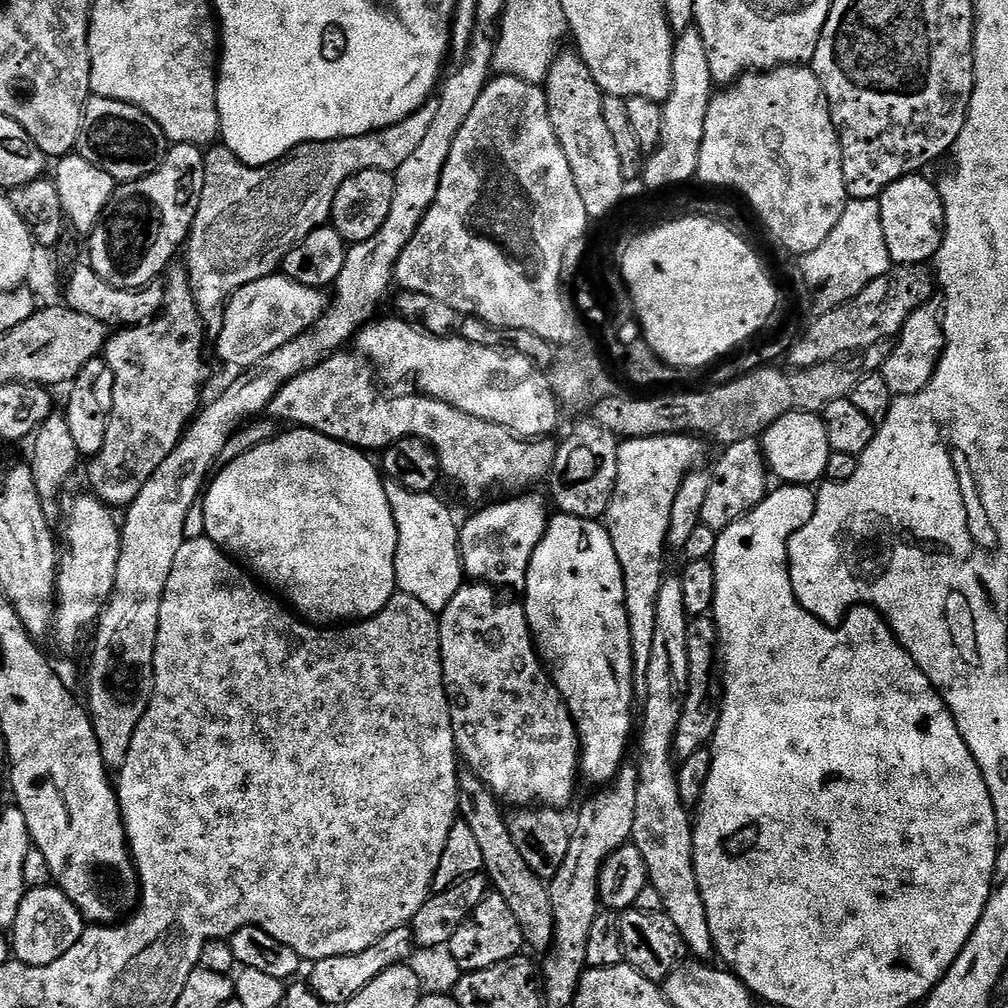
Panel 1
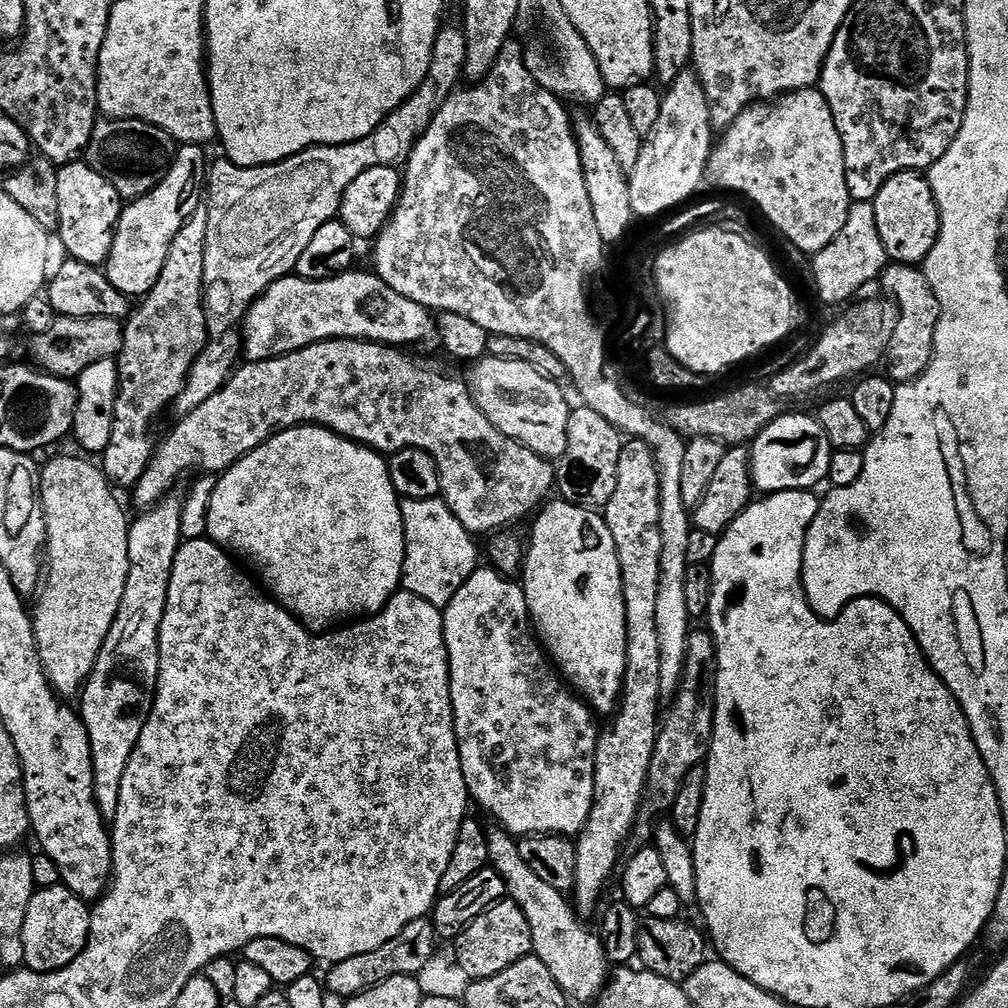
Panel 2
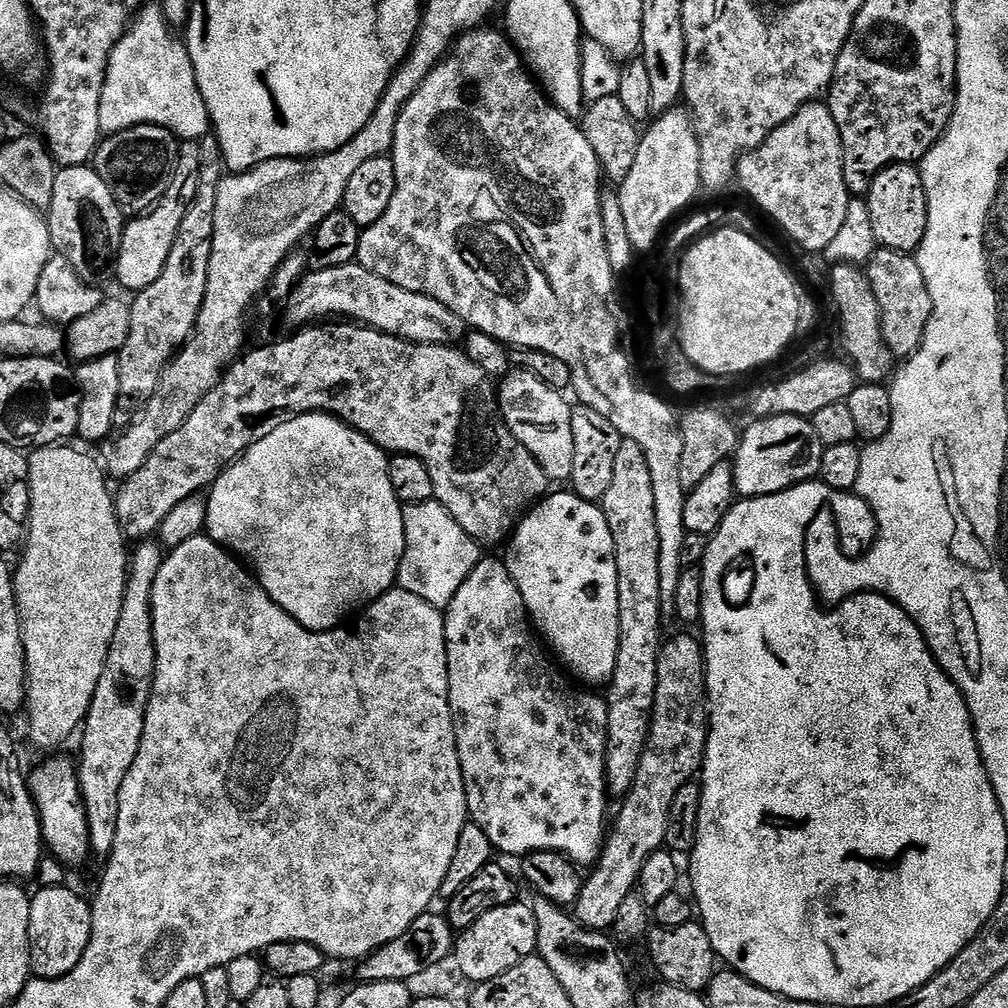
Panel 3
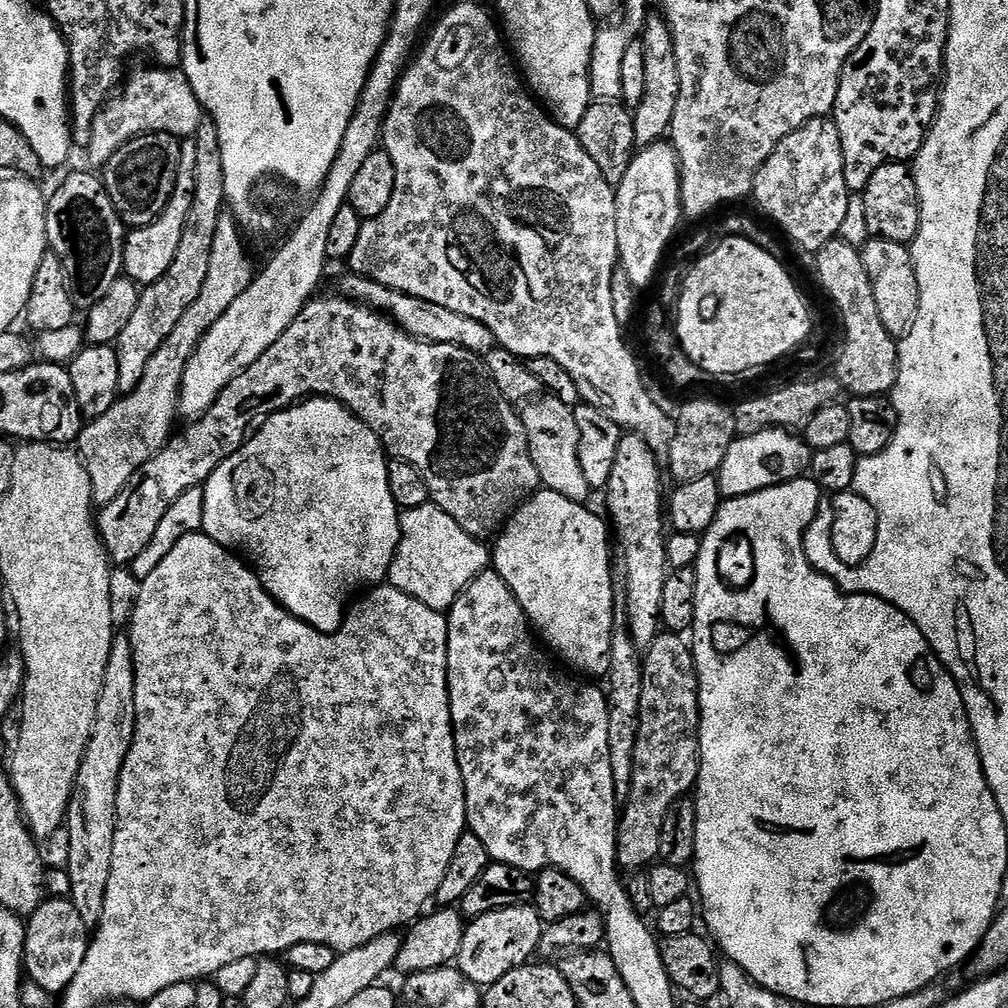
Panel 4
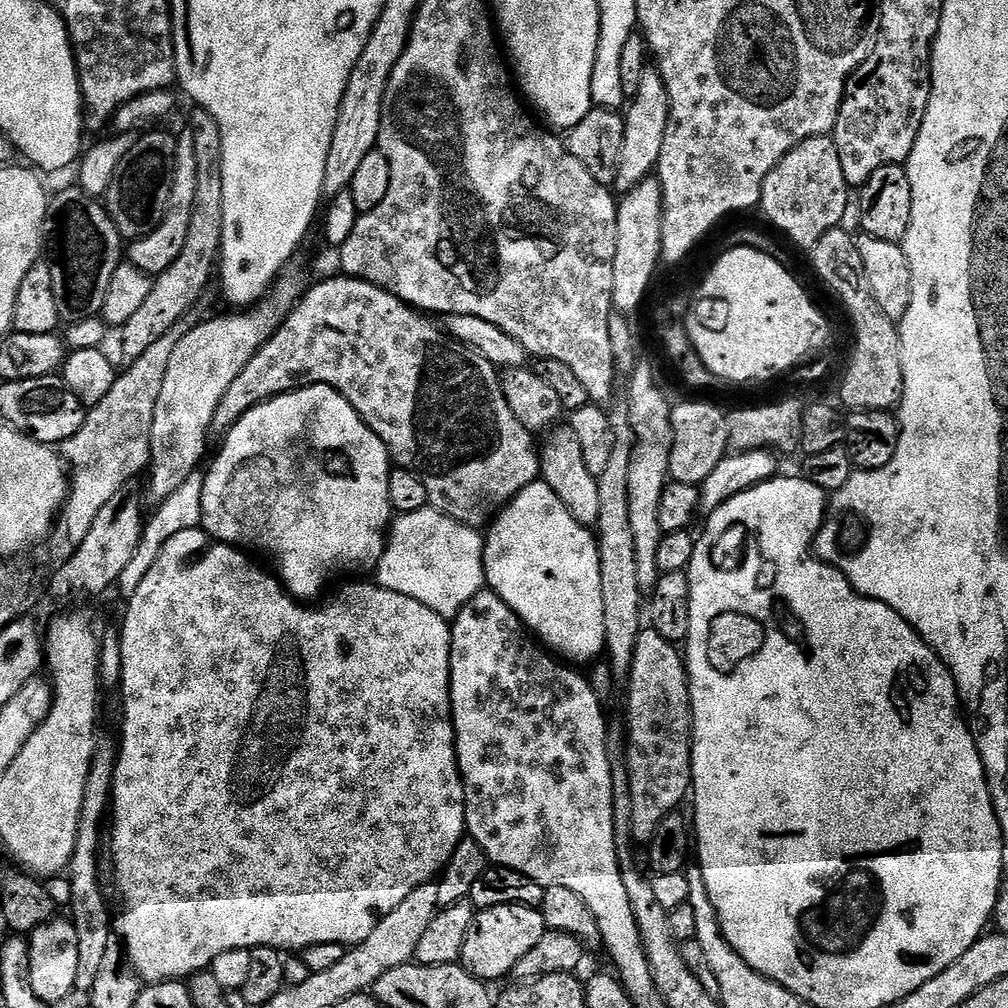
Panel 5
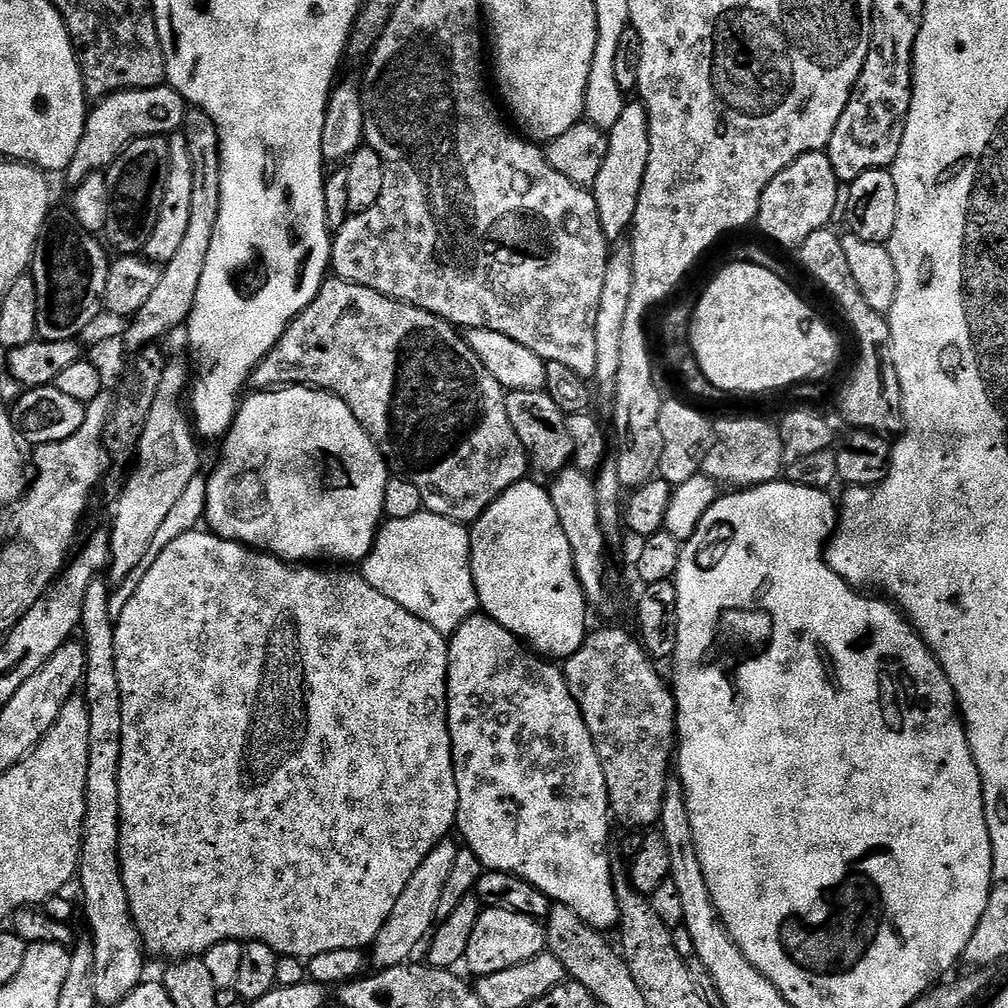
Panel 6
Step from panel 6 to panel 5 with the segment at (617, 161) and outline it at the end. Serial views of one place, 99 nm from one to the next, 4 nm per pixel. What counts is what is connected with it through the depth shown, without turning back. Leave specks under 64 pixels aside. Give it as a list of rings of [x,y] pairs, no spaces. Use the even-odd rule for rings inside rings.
[[[649,66],[642,74],[638,94],[630,97],[624,116],[624,141],[622,142],[622,162],[618,166],[618,178],[614,188],[625,194],[653,175],[656,163],[662,154],[662,138],[666,138],[666,126],[670,118],[670,98],[659,71]]]

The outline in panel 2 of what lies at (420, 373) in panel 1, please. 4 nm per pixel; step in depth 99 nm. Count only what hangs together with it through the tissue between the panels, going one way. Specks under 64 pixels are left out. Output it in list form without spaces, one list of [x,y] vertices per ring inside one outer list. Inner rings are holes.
[[[489,354],[471,365],[466,387],[473,403],[502,434],[516,440],[523,448],[536,452],[545,460],[559,461],[566,450],[570,403],[561,385],[542,378],[527,359],[503,360]]]

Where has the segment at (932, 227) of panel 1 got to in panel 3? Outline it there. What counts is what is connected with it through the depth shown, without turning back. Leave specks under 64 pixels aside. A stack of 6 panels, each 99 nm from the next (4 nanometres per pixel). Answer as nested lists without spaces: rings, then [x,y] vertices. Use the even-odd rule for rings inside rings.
[[[891,164],[881,170],[868,185],[866,203],[877,245],[888,248],[891,252],[915,253],[928,225],[928,199],[917,165]]]

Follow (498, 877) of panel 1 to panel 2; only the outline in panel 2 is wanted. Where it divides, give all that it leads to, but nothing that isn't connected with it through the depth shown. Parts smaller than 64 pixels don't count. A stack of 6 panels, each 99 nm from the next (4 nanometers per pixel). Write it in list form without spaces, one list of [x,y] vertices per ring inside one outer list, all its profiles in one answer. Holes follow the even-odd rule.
[[[499,826],[493,829],[493,832],[489,831],[486,836],[488,863],[502,878],[507,899],[513,900],[520,907],[530,926],[532,952],[542,962],[542,966],[550,970],[550,974],[569,1001],[593,1003],[607,984],[610,972],[599,935],[593,931],[587,932],[579,924],[581,921],[574,913],[573,905],[566,899],[565,893],[554,890],[554,886],[549,886],[547,882],[542,882],[542,878],[537,878],[534,870],[530,870],[530,866],[522,862],[522,854],[518,854],[517,837],[509,835]]]

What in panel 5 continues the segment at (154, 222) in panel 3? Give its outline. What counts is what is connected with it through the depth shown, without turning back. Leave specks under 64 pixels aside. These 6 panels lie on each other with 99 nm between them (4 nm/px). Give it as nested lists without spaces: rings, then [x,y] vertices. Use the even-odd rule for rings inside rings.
[[[190,130],[179,133],[176,141],[176,169],[174,170],[174,186],[172,197],[168,203],[168,212],[162,218],[158,230],[146,234],[142,238],[131,241],[126,248],[127,263],[138,266],[146,275],[153,278],[162,275],[174,262],[178,262],[186,243],[190,229],[191,211],[194,210],[194,196],[198,183],[200,160],[195,154],[194,134]]]

